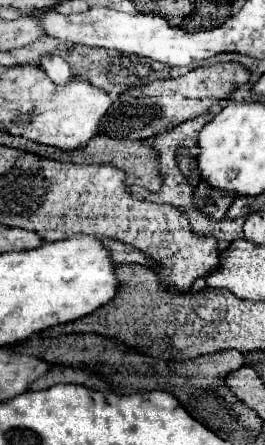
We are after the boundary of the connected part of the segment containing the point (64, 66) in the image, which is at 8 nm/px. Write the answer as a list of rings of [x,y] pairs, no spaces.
[[[46,55],[46,57],[42,57],[40,59],[40,65],[46,71],[46,75],[54,83],[58,83],[58,85],[66,85],[74,77],[70,65],[62,57],[58,57],[58,55]]]

